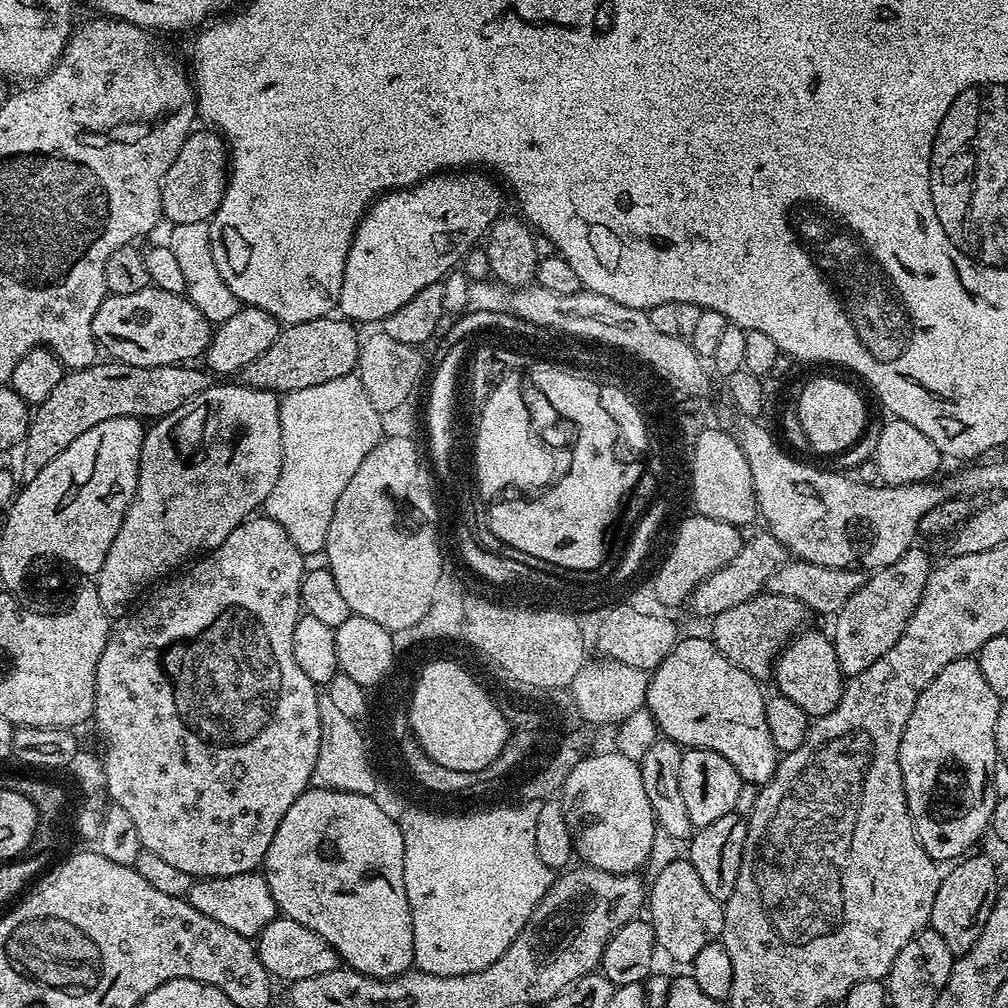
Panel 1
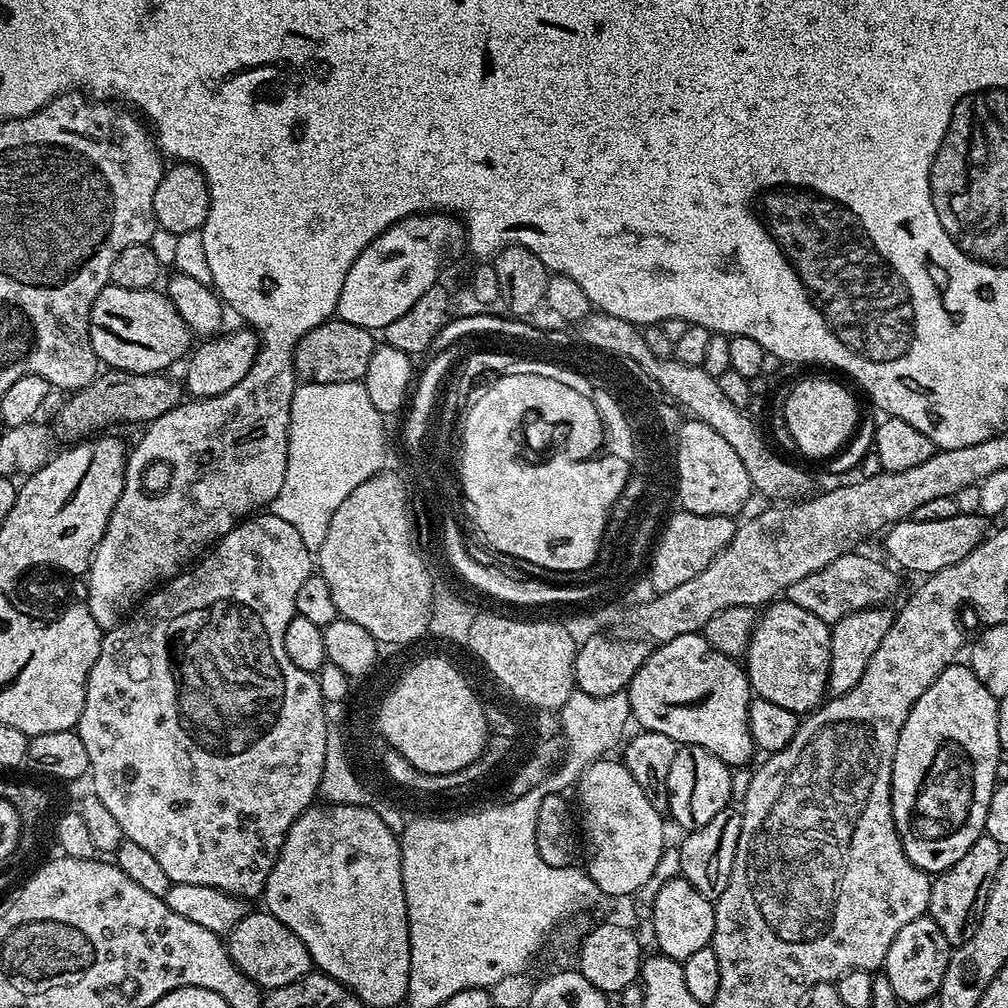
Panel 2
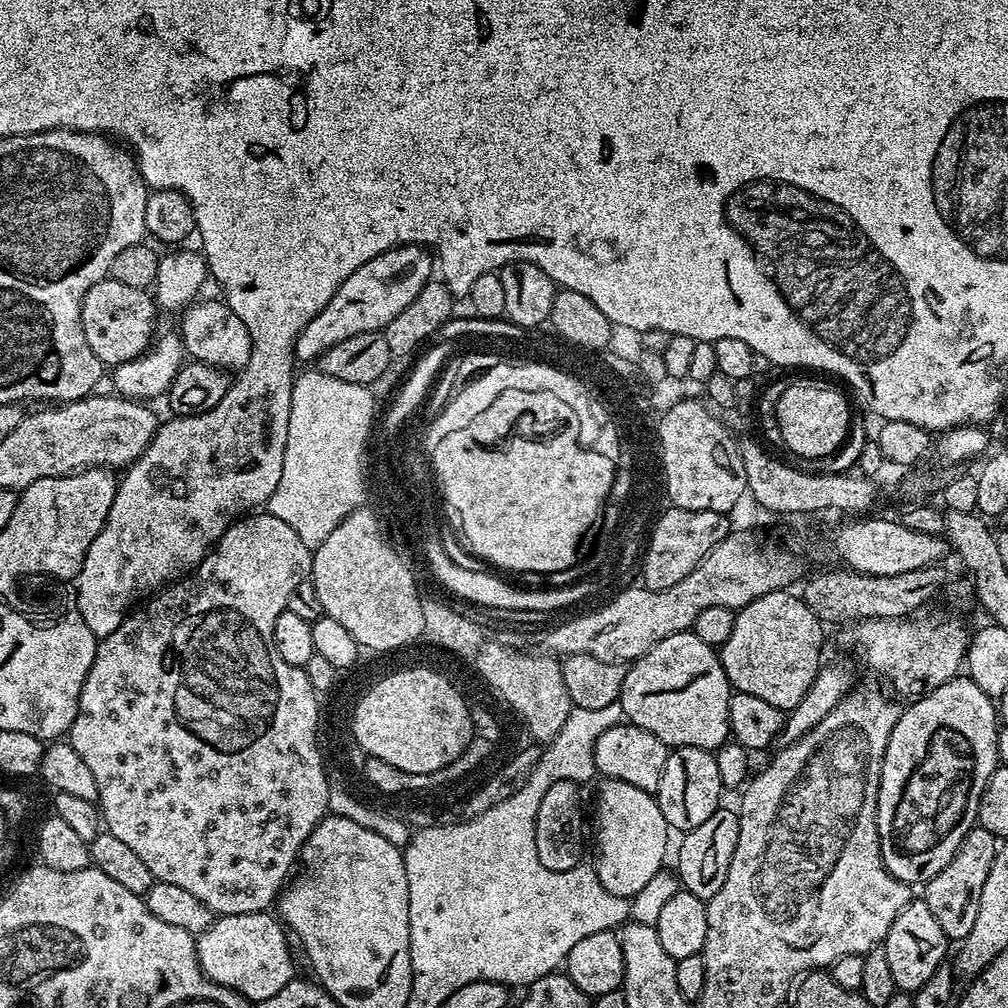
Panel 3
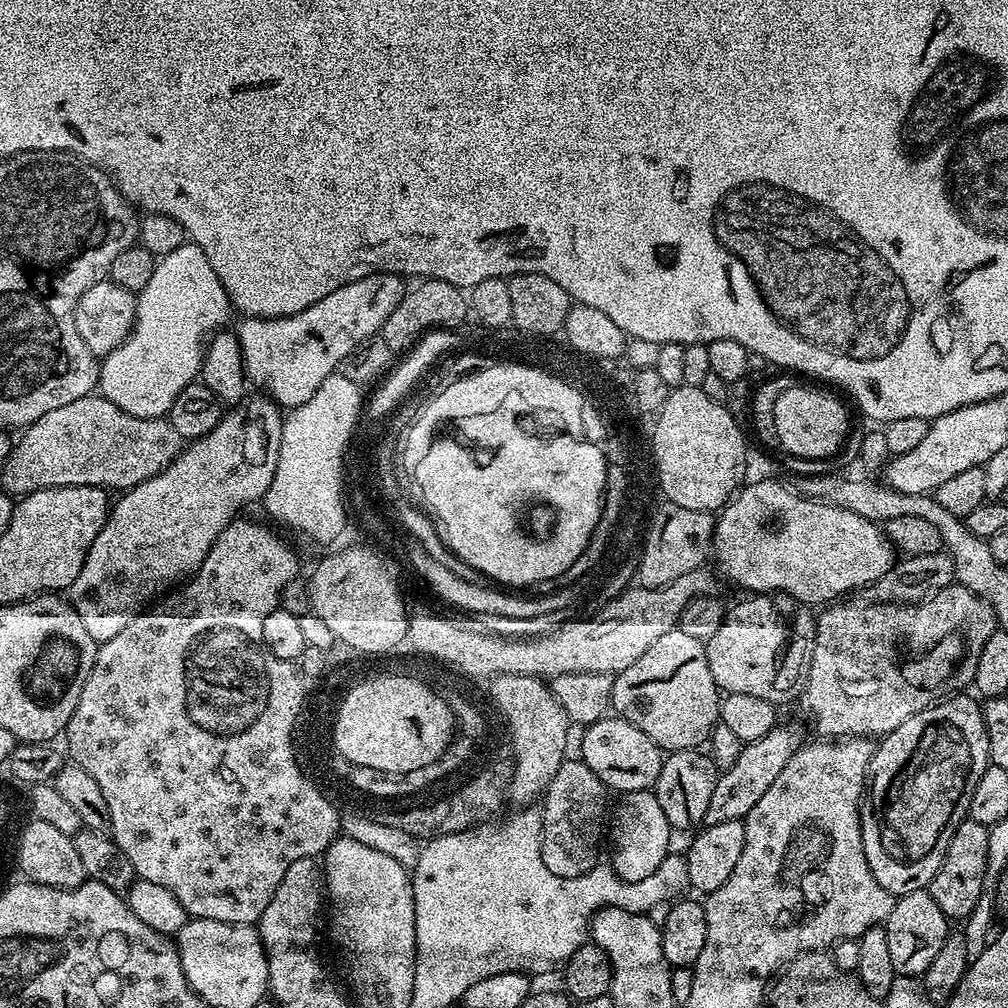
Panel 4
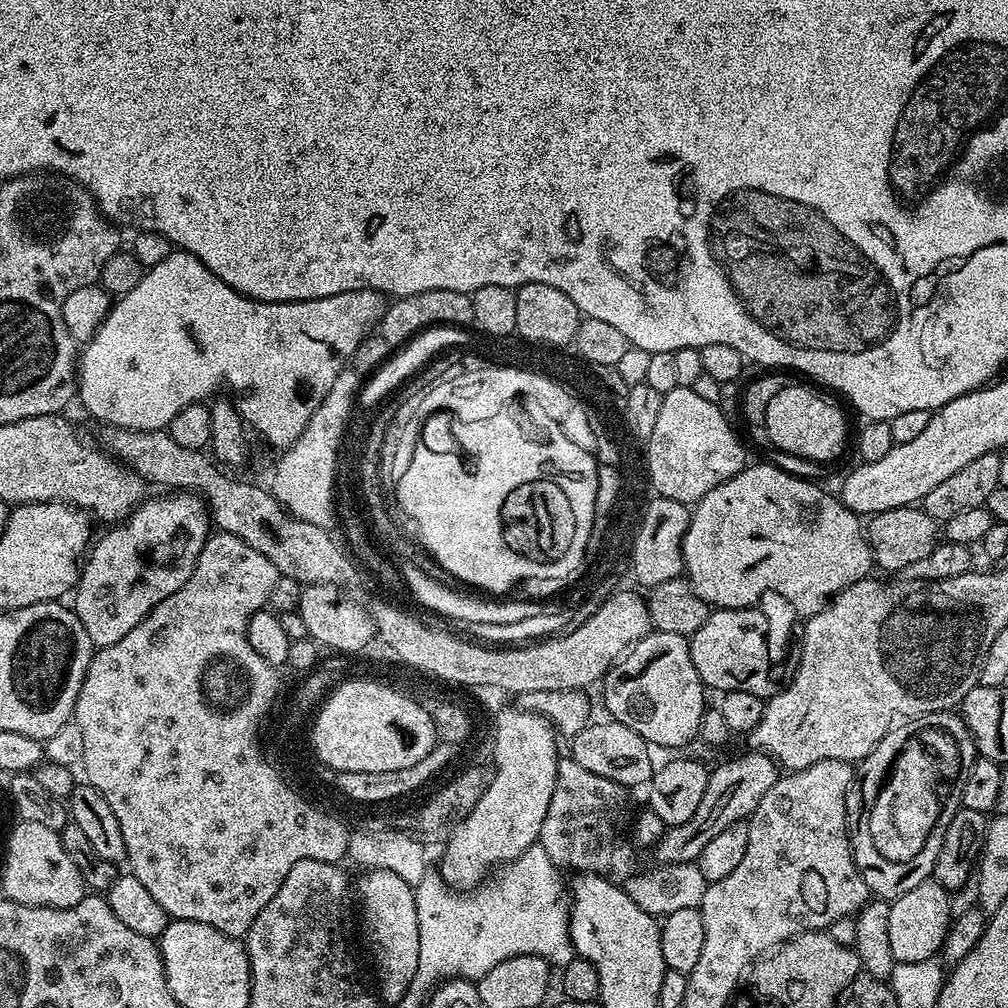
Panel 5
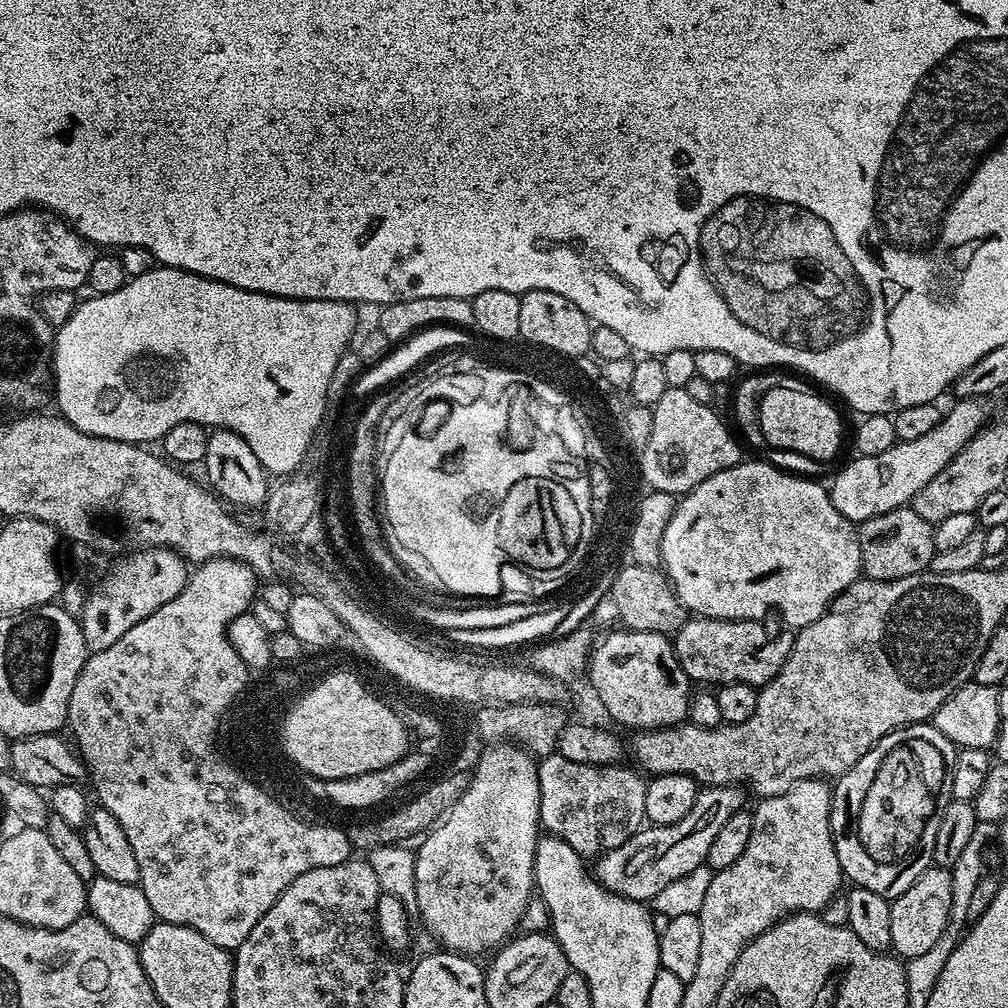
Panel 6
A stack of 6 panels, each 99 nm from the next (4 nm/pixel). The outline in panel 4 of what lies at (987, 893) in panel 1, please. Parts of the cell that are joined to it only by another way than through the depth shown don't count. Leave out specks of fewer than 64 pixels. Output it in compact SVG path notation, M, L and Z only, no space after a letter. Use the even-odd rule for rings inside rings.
M966 819L954 830L954 838L950 838L950 846L946 846L946 854L942 858L942 866L934 874L926 891L938 902L942 914L949 921L963 921L978 906L978 898L986 891L984 880L989 879L988 851L990 838L988 837L989 825L979 824Z

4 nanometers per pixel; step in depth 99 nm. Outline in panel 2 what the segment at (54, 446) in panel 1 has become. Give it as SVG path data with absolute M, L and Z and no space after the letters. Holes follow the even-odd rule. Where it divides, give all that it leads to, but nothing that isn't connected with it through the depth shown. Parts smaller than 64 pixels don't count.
M108 370L105 373L105 376L104 373L97 375L96 379L86 386L76 389L67 397L68 401L57 410L56 428L54 424L57 437L88 438L101 430L111 429L108 428L111 424L144 426L153 420L162 418L162 414L174 410L182 402L181 381L171 380L168 374L159 372L134 374L115 370Z

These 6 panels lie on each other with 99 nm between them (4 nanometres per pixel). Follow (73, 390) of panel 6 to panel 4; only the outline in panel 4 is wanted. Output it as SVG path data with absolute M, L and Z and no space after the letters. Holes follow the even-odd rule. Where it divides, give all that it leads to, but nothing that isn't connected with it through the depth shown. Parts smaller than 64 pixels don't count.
M186 242L182 246L178 246L178 250L174 250L174 254L166 254L165 256L159 257L156 261L156 269L154 270L153 276L150 278L150 282L146 282L146 286L137 295L136 315L132 321L128 339L114 349L110 355L103 357L103 359L99 361L99 395L105 396L105 398L110 402L114 402L114 406L118 406L122 410L126 410L126 414L134 414L138 418L167 417L170 406L174 402L174 398L178 398L178 394L182 394L182 390L186 390L186 386L193 383L193 381L199 377L200 363L204 360L206 341L209 339L210 333L213 330L223 329L225 325L227 325L224 323L228 320L228 312L230 313L230 301L226 294L226 290L222 286L222 282L218 278L218 274L214 274L214 266L210 266L210 262L206 258L206 254L202 254L202 250L197 246L197 244ZM375 272L364 276L358 282L350 282L342 286L342 290L334 290L334 294L326 294L326 298L318 298L314 306L302 310L293 316L279 316L276 320L267 320L261 316L250 316L241 319L238 335L242 354L244 355L244 371L247 379L257 389L263 390L275 400L281 409L291 410L302 406L312 396L314 388L321 385L327 375L339 369L340 364L363 342L379 333L380 327L390 318L394 306L402 302L406 291L405 281L394 272Z

